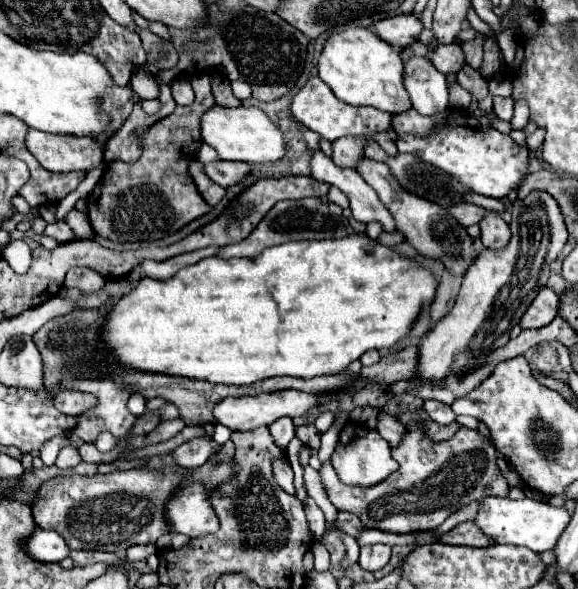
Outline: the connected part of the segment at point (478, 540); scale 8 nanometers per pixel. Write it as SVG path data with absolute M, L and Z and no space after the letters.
M465 522L455 526L451 532L441 536L443 544L461 544L461 546L475 546L475 548L487 548L493 546L495 540L491 540L489 536L485 536L475 522Z

